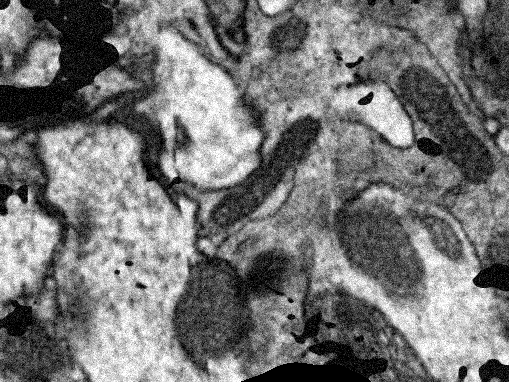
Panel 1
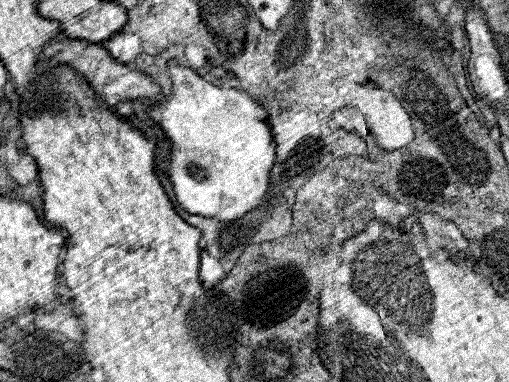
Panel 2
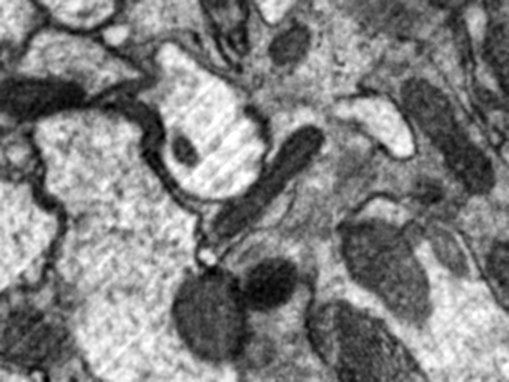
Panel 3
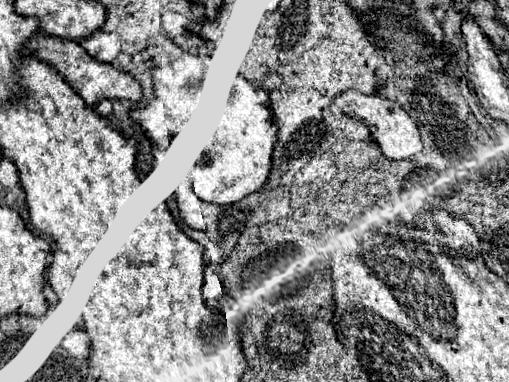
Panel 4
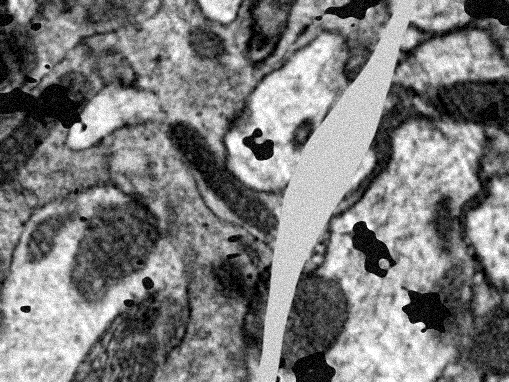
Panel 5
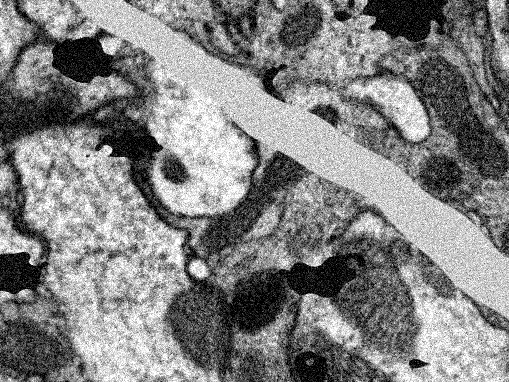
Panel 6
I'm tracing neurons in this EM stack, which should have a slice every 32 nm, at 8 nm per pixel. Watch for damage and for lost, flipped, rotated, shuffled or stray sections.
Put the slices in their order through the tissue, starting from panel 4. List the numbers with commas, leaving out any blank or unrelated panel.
4, 2, 6, 3, 1, 5

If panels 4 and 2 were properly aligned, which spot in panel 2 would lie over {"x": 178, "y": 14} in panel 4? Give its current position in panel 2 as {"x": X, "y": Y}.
{"x": 202, "y": 46}

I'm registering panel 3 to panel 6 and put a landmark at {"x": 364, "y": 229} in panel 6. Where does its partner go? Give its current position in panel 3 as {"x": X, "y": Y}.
{"x": 374, "y": 216}

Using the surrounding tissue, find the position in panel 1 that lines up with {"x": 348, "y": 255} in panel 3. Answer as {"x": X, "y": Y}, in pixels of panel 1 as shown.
{"x": 346, "y": 244}

